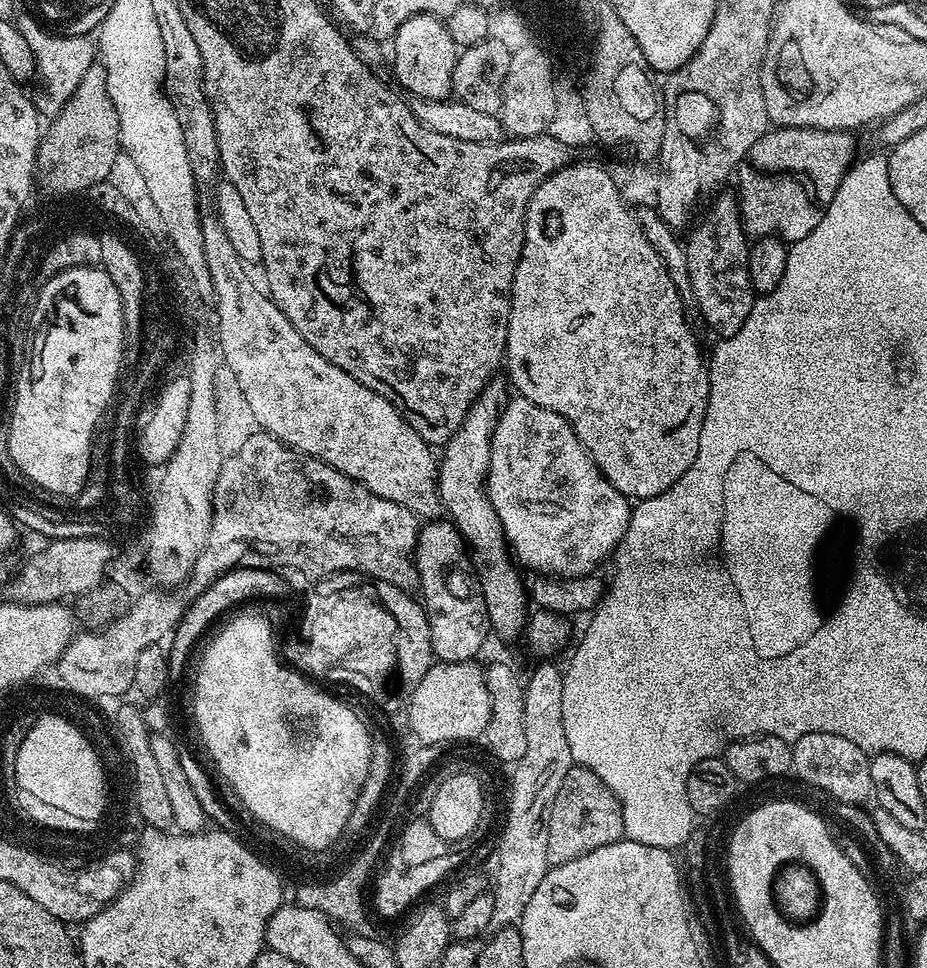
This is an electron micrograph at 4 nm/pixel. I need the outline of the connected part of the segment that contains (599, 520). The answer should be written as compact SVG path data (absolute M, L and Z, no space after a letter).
M517 395L509 399L508 404L502 410L502 414L496 419L494 434L492 435L492 449L490 450L490 466L488 467L488 479L486 481L488 497L498 514L498 518L504 527L504 533L509 545L514 553L515 559L519 561L525 569L536 574L546 576L559 576L561 580L573 580L579 576L591 576L597 571L596 568L607 556L611 557L615 553L620 540L624 537L624 531L628 528L628 523L632 517L629 497L623 496L619 490L600 473L599 466L593 462L592 456L582 446L582 442L574 434L572 425L562 419L558 414L530 402L525 396Z

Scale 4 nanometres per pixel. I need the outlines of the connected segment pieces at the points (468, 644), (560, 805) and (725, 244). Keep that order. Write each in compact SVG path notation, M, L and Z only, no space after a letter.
M437 518L425 523L416 536L416 555L414 559L416 561L416 573L420 575L418 586L420 590L424 590L422 603L430 622L430 642L432 643L433 657L437 661L446 664L476 660L479 657L479 652L483 650L488 636L490 637L488 607L482 598L482 586L472 568L472 562L468 558L460 531L444 518Z
M573 766L569 770L548 813L548 855L553 865L565 864L582 854L598 850L598 846L610 846L625 839L622 806L618 798L610 786L606 786L606 782L589 768Z
M719 196L711 201L713 204L709 206L708 213L687 229L684 253L688 259L695 311L700 311L701 318L717 332L715 335L723 338L742 330L742 322L746 322L746 314L750 314L752 309L754 293L748 273L750 237L744 230L744 221L740 219L737 197Z

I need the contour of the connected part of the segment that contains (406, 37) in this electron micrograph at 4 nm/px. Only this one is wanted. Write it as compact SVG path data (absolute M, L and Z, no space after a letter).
M431 14L411 16L396 29L395 40L396 57L392 60L392 68L396 71L395 83L405 93L412 92L413 97L421 96L431 100L449 99L452 96L452 75L458 45L454 38L450 38L447 23Z

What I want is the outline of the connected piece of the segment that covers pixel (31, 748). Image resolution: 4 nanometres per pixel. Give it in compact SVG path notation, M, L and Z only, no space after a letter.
M40 714L33 722L32 728L25 736L25 740L19 744L14 753L14 770L16 771L17 786L24 791L29 791L35 797L46 800L59 808L69 809L79 818L95 818L101 809L101 772L97 768L96 759L88 748L88 737L67 715L64 714Z

